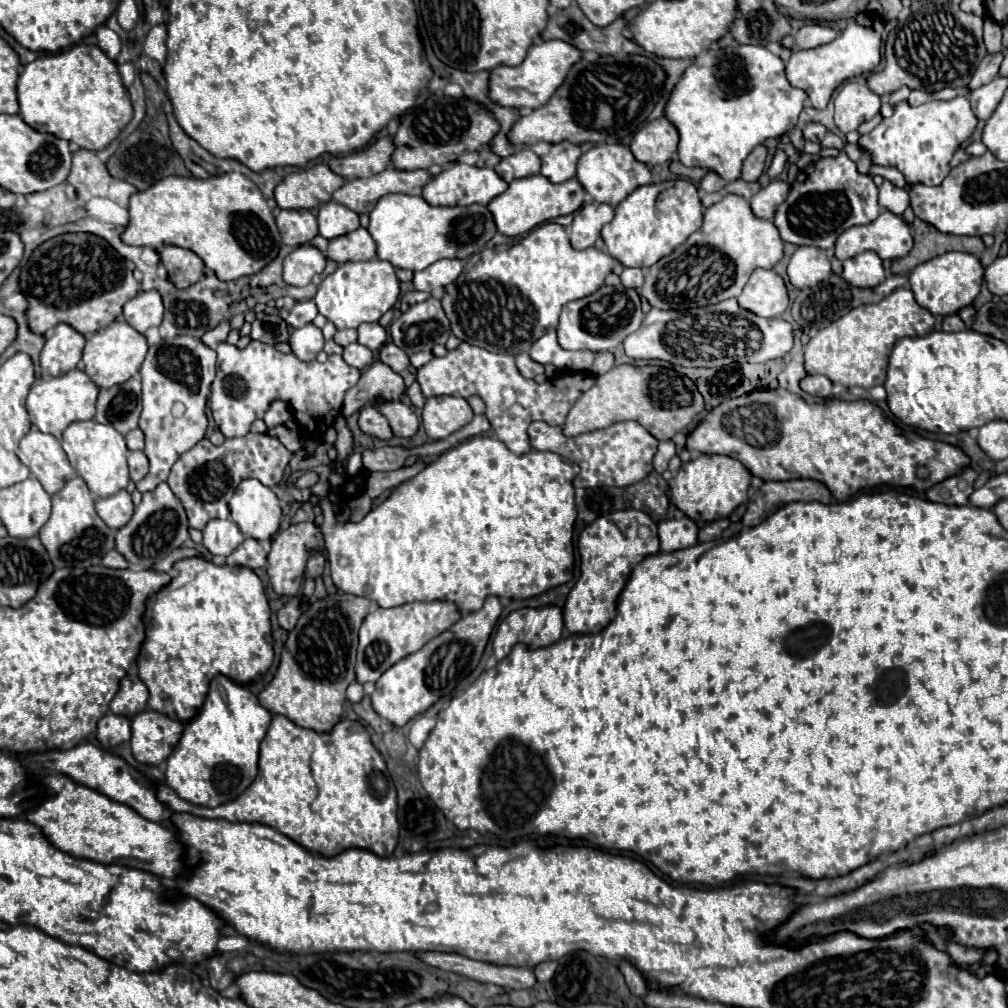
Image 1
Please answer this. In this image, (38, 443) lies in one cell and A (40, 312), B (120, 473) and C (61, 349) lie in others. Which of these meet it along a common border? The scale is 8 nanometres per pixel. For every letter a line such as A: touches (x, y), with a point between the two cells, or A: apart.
A: apart
B: touches (68, 458)
C: apart

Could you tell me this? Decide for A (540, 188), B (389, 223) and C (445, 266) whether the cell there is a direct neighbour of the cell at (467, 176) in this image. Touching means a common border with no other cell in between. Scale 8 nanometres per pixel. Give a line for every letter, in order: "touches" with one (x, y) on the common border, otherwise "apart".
A: touches (497, 195)
B: touches (449, 206)
C: apart

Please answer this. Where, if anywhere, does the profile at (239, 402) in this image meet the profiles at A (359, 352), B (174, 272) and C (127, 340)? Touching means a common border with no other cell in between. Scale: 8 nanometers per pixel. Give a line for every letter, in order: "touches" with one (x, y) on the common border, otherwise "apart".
A: touches (350, 364)
B: apart
C: apart

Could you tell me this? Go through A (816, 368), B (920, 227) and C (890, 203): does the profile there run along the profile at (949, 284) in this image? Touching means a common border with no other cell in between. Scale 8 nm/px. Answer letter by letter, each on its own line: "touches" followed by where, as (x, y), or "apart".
A: touches (920, 304)
B: touches (942, 254)
C: apart

